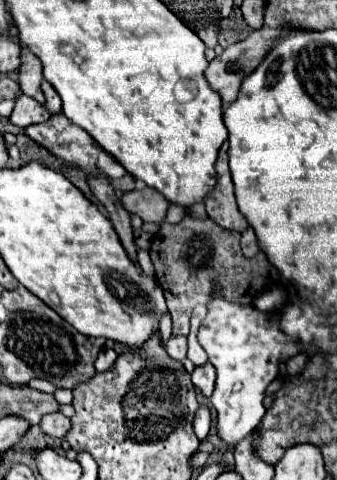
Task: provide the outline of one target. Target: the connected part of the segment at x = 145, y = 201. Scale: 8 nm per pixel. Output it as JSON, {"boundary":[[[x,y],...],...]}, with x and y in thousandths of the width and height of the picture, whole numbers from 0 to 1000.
{"boundary":[[[448,390],[371,402],[359,419],[383,444],[407,444],[436,465],[484,465],[490,444],[501,435],[501,419]]]}

